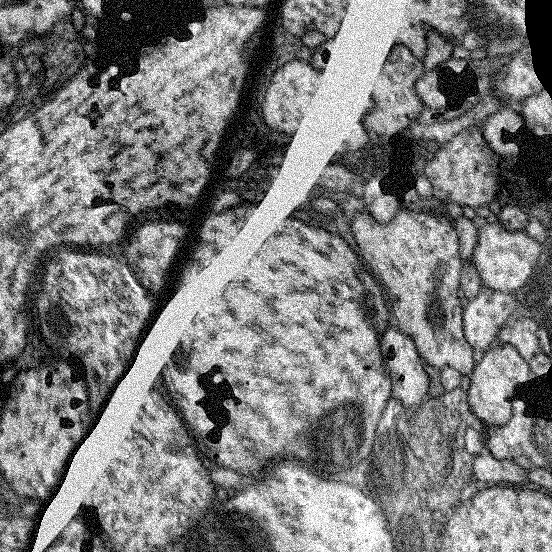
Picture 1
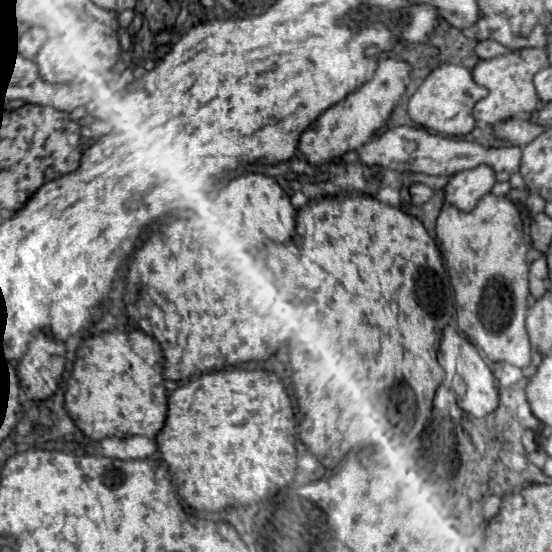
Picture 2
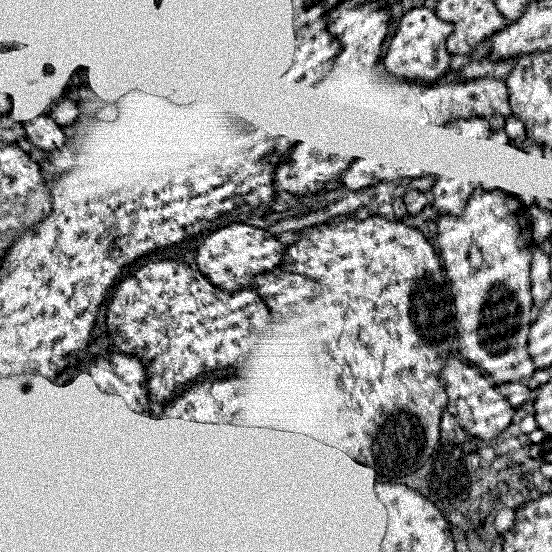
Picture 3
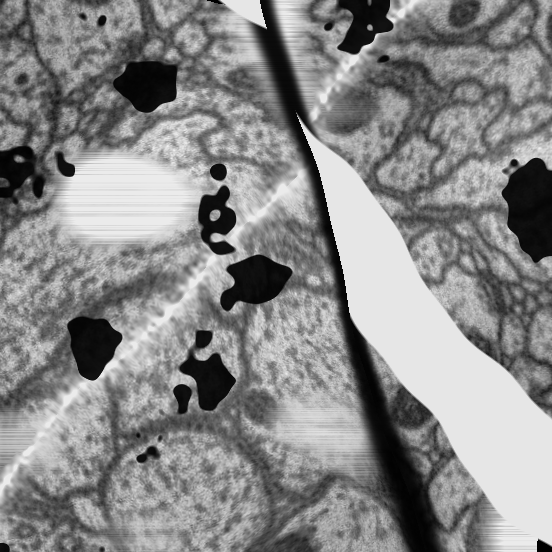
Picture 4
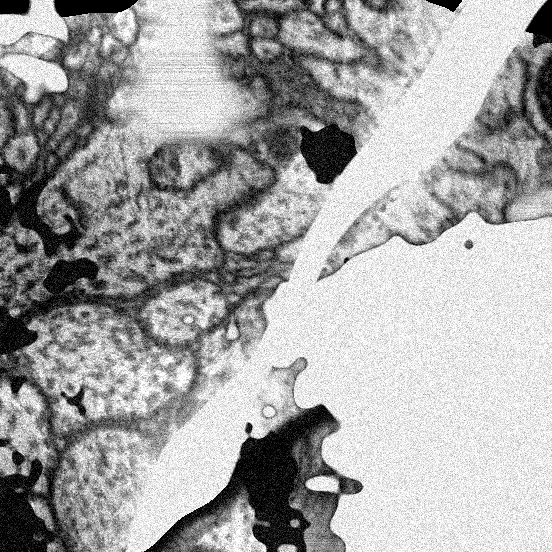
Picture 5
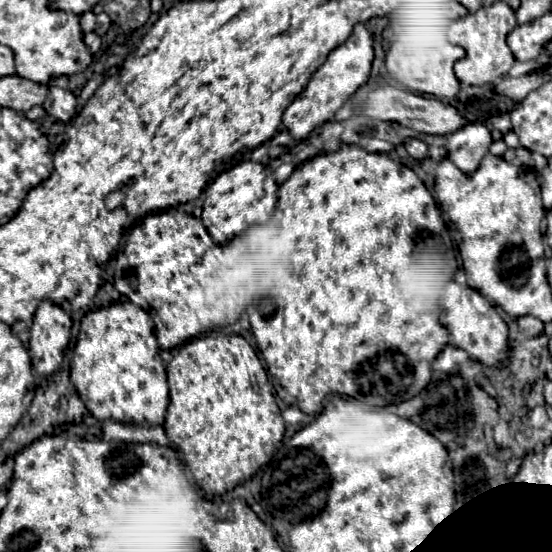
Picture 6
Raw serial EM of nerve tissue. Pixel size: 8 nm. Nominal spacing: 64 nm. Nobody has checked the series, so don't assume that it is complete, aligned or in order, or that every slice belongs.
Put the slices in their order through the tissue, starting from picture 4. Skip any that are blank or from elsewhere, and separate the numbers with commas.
4, 5, 3, 2, 6, 1

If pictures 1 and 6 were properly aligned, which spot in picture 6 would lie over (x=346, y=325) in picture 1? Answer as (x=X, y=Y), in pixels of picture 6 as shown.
(x=397, y=268)

